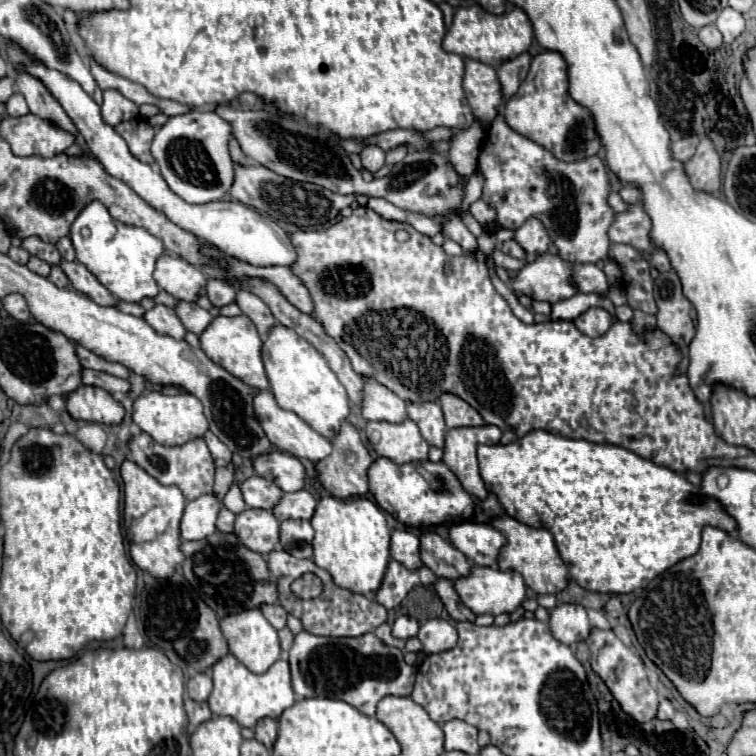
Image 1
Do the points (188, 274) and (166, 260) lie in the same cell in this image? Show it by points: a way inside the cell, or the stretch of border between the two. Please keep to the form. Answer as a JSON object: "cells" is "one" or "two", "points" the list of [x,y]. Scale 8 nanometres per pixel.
{"cells":"one","points":[[185,277]]}

